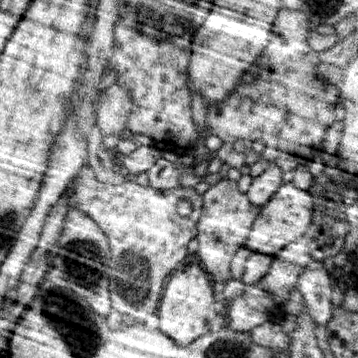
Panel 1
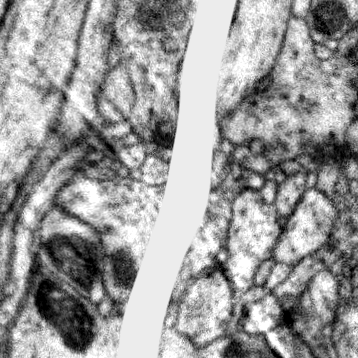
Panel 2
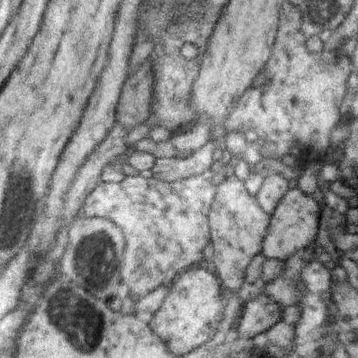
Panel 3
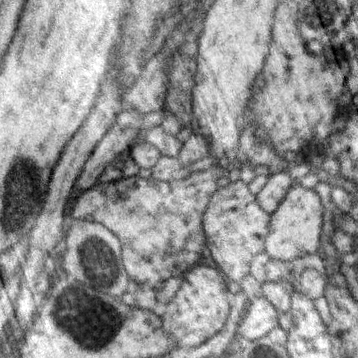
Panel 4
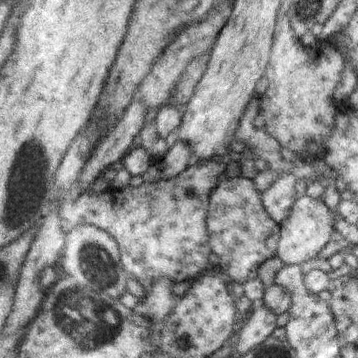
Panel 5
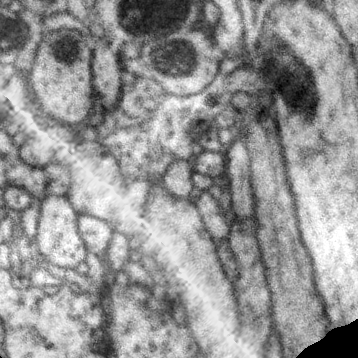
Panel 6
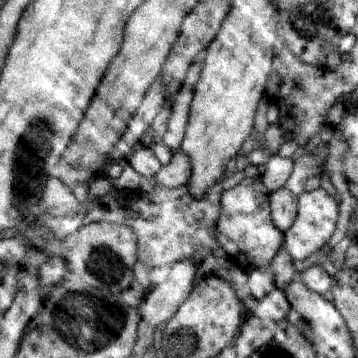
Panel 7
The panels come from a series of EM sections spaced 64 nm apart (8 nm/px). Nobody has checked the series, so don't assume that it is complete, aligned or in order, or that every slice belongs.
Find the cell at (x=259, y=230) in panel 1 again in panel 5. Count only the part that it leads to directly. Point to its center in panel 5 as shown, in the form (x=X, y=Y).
(x=308, y=231)

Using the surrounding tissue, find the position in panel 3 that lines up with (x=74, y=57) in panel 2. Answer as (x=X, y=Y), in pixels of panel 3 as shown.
(x=99, y=62)

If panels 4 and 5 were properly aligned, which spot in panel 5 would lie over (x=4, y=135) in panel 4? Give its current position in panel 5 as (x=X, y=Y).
(x=11, y=131)

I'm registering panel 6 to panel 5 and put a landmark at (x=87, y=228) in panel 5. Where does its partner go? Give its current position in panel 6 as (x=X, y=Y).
(x=207, y=80)

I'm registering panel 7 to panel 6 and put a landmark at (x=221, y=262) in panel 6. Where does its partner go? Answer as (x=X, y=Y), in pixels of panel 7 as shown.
(x=198, y=77)

